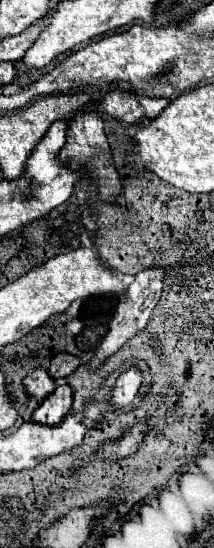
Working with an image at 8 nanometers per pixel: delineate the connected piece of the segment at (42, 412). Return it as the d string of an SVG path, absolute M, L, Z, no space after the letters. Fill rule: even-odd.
M57 385L57 389L45 397L45 401L35 409L31 421L41 425L59 425L69 413L73 403L73 391L69 385Z

